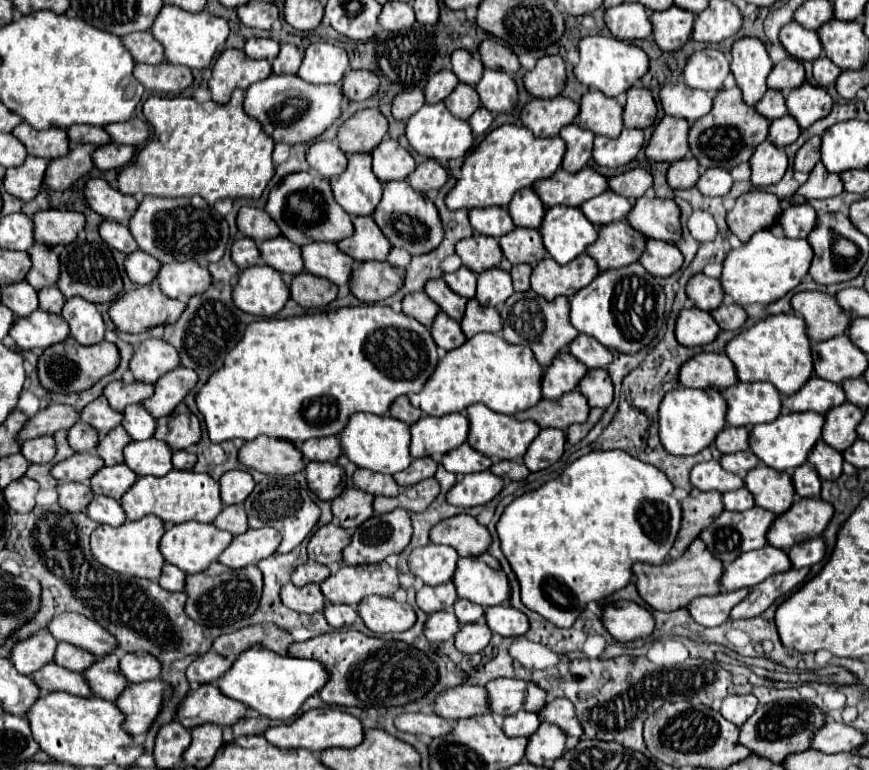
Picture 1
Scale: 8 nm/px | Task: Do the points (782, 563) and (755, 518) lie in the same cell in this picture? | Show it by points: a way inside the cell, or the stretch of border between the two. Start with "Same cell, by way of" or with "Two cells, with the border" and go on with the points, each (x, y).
Two cells, with the border (725, 567), (727, 567), (729, 564), (732, 564), (737, 558), (739, 558), (739, 556), (744, 555), (745, 552), (757, 551), (768, 545)

